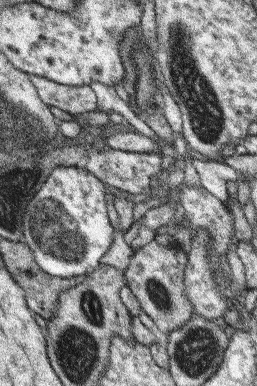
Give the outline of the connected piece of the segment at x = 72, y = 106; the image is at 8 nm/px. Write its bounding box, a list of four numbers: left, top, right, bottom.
[31,75,96,115]

